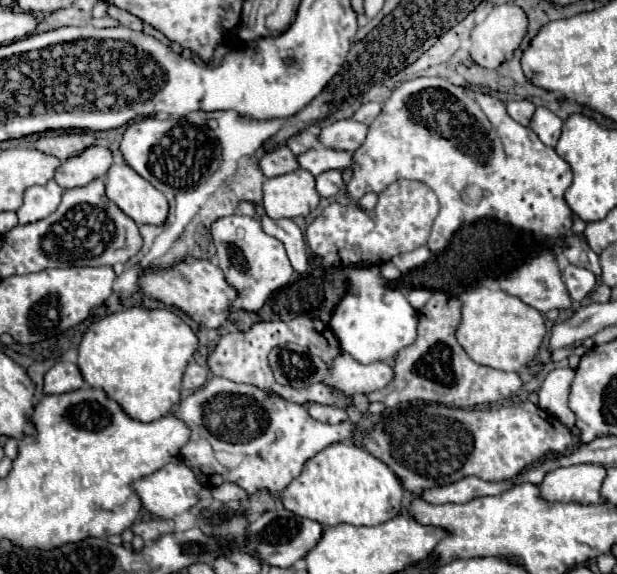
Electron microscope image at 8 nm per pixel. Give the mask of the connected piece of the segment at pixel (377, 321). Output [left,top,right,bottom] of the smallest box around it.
[329,264,417,362]

